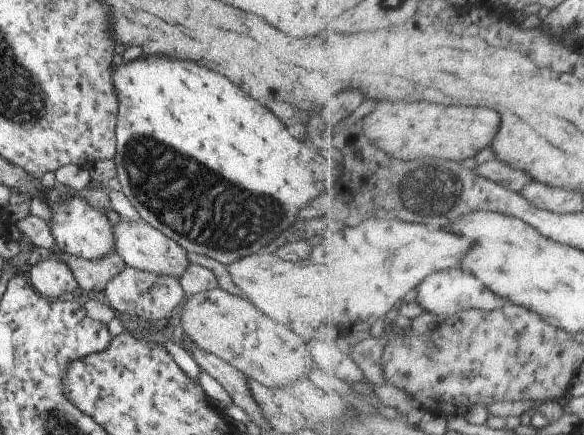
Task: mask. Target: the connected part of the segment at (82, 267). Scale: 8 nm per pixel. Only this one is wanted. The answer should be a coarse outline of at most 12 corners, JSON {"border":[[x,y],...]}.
{"border":[[115,252],[95,260],[63,254],[78,288],[103,290],[125,268]]}

